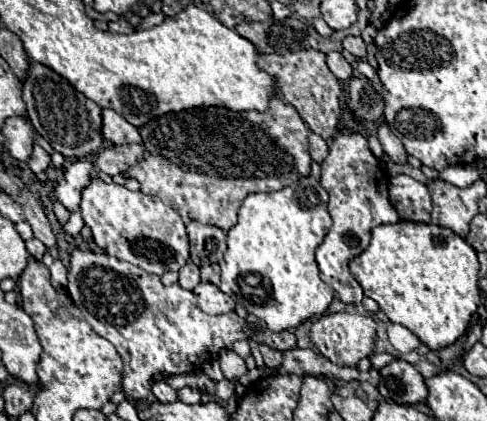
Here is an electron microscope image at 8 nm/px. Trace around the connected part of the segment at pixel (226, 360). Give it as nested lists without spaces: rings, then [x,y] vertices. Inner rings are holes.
[[[223,349],[219,353],[219,363],[221,363],[221,371],[223,371],[225,379],[229,379],[229,381],[235,381],[249,371],[245,361],[233,349]]]

